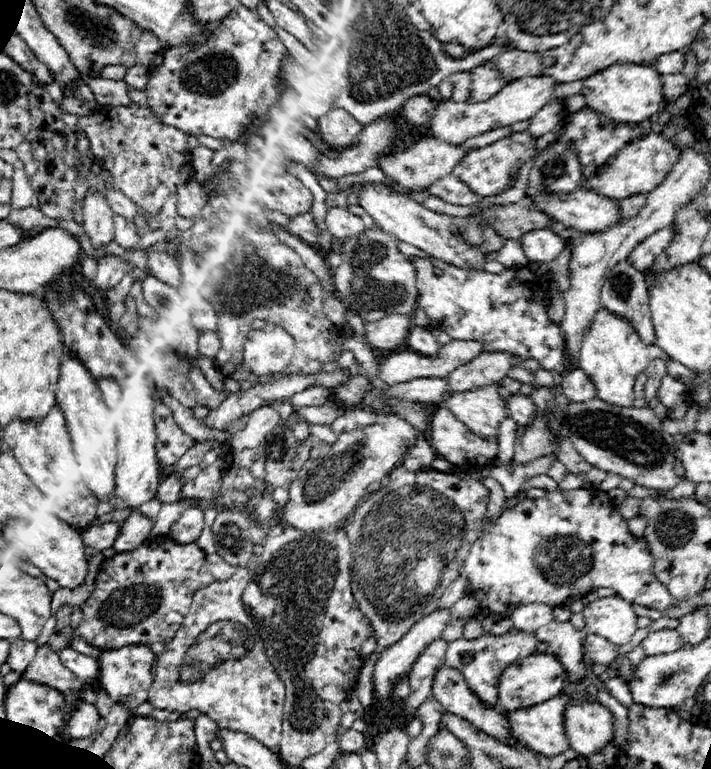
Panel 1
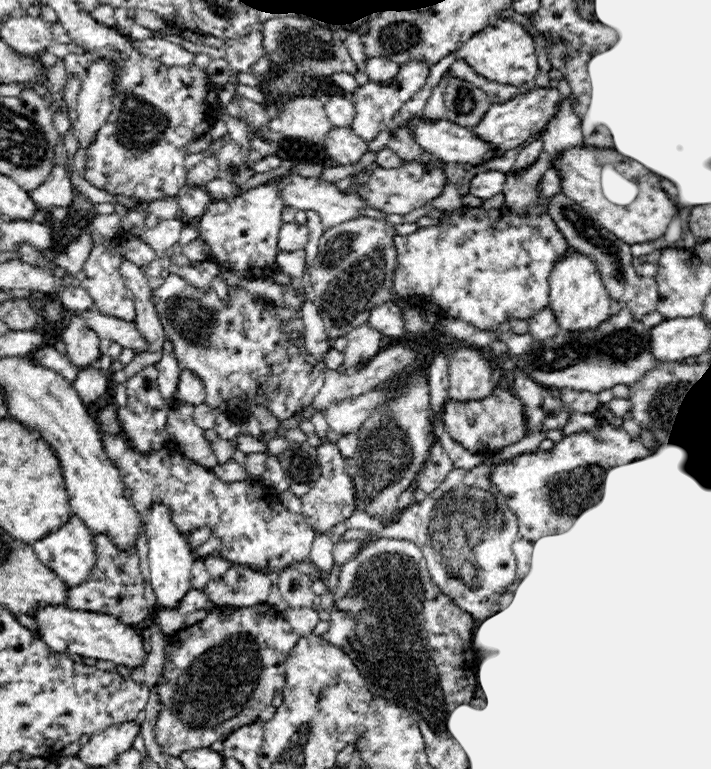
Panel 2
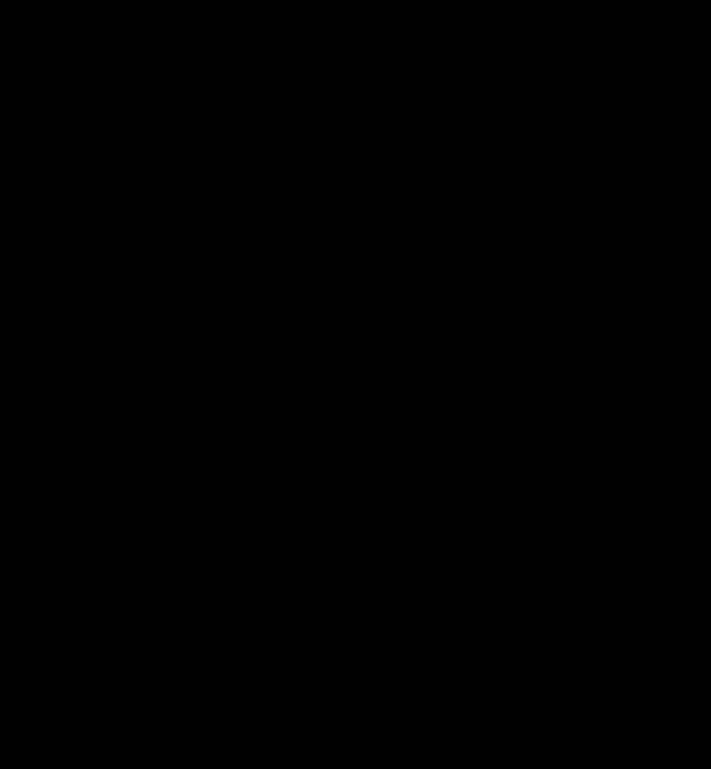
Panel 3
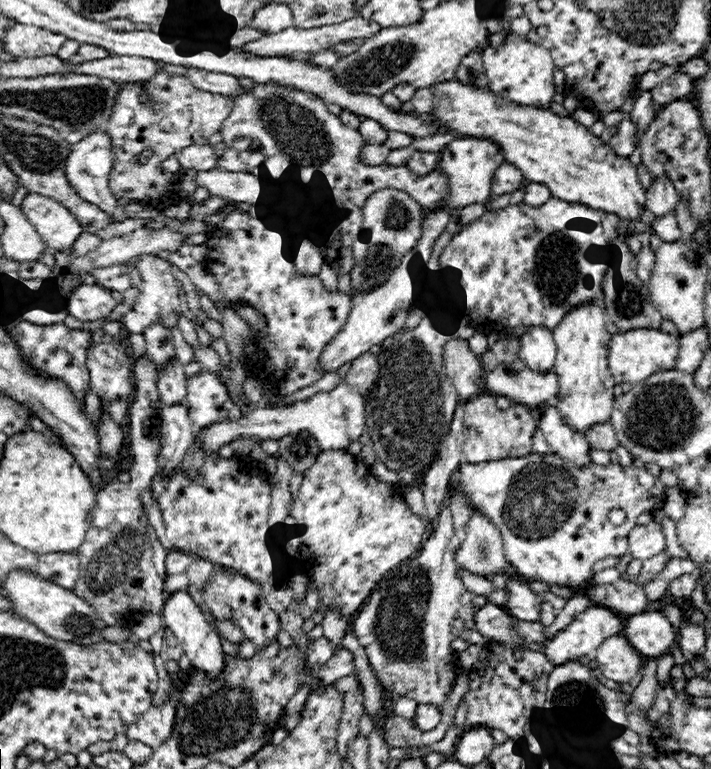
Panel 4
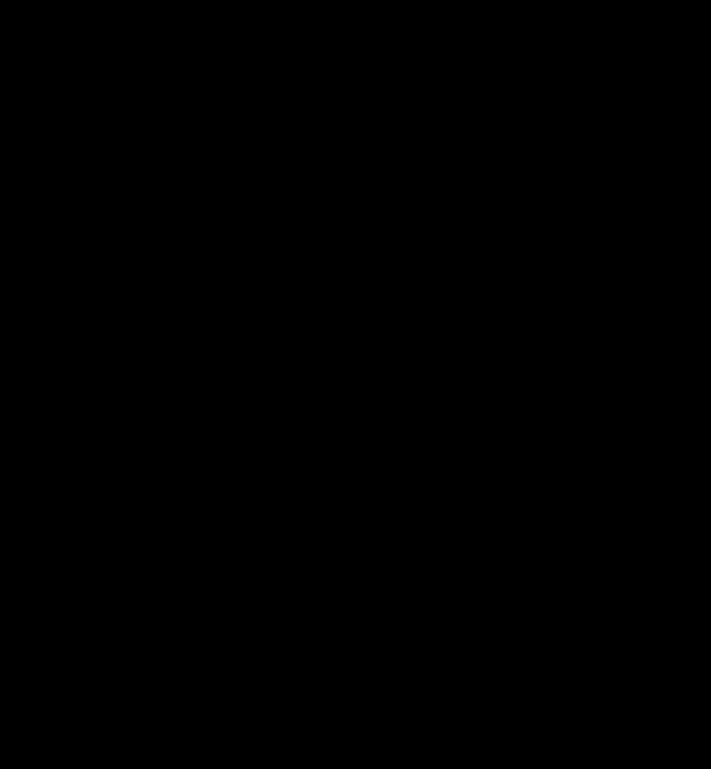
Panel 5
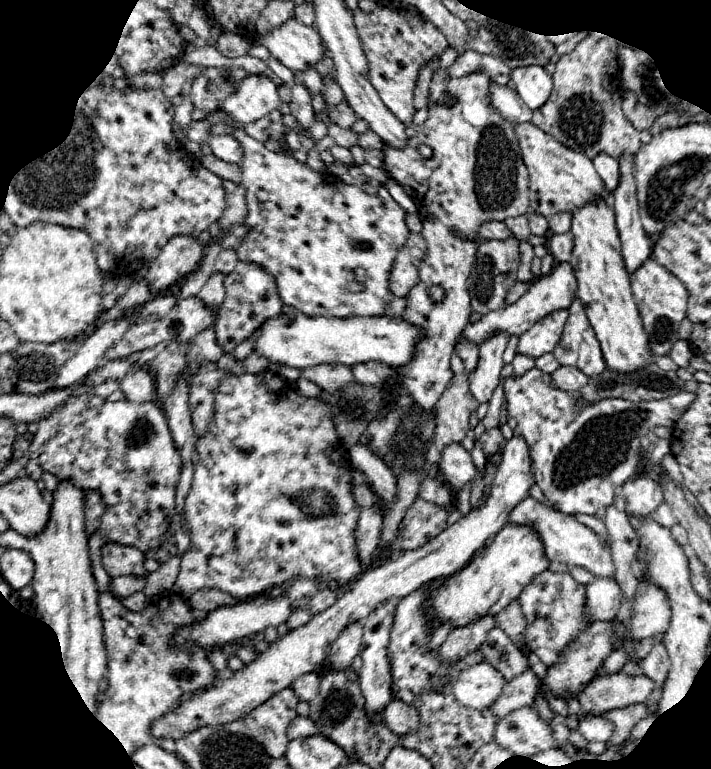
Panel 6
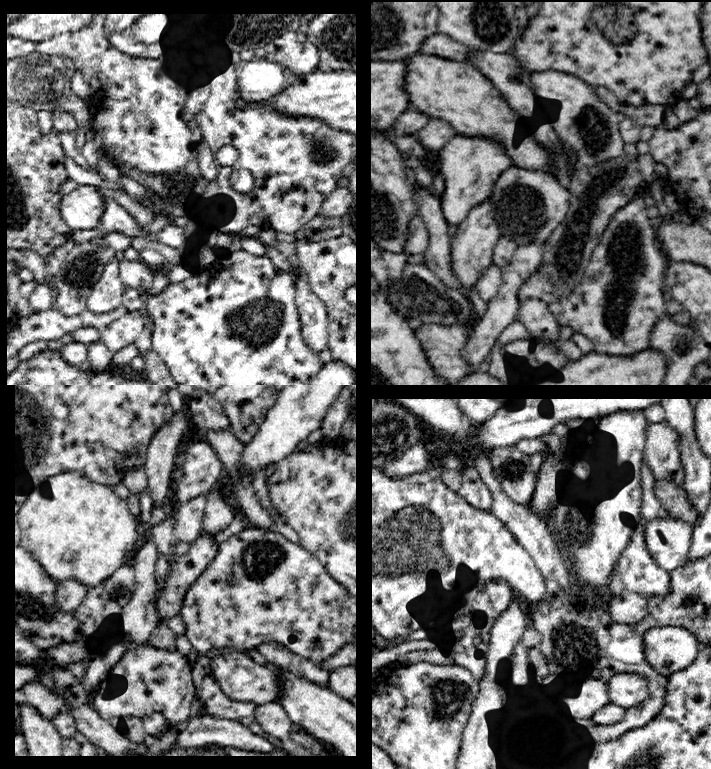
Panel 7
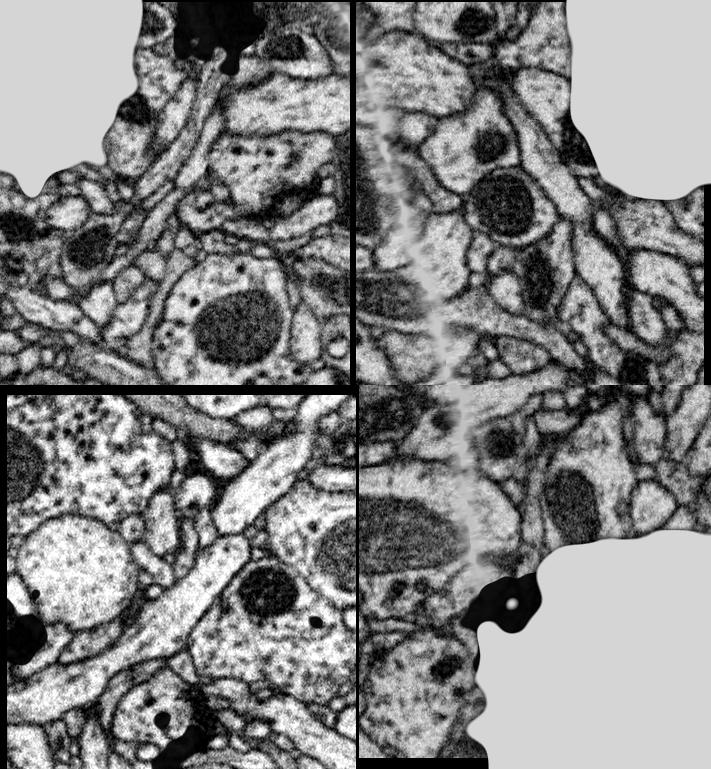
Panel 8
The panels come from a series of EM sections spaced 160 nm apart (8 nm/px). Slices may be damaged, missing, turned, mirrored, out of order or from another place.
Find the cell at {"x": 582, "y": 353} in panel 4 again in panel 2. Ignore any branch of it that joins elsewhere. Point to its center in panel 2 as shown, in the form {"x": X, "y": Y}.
{"x": 578, "y": 297}

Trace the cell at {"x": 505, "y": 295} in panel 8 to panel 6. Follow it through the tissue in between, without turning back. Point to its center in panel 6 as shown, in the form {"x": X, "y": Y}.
{"x": 512, "y": 480}

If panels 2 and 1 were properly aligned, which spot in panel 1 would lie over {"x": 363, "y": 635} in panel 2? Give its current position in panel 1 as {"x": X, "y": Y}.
{"x": 274, "y": 607}

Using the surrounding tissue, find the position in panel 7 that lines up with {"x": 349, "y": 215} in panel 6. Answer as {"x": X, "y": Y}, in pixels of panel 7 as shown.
{"x": 235, "y": 297}

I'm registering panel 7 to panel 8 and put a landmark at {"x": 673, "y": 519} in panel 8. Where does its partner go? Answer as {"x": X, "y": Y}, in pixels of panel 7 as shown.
{"x": 687, "y": 552}

